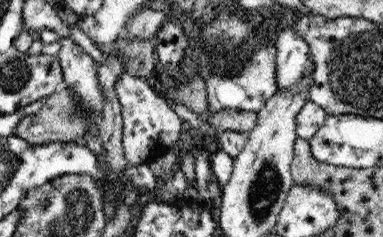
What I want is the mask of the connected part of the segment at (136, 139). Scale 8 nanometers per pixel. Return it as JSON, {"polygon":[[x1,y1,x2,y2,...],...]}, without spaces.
{"polygon":[[124,70,119,81,115,81,115,92,119,96,122,109,122,144,129,164,148,164,158,152,174,148,174,143,179,141,183,120,177,116,172,105,159,94,155,84,131,76]]}

